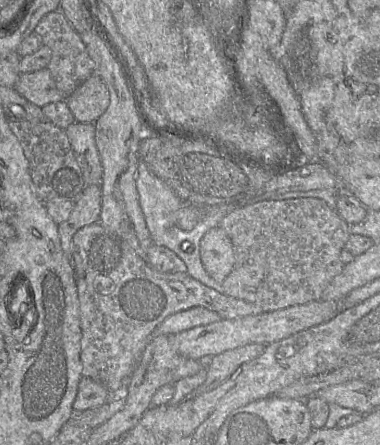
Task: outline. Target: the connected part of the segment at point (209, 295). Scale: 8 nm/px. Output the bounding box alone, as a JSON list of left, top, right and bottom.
[70,223,263,393]

